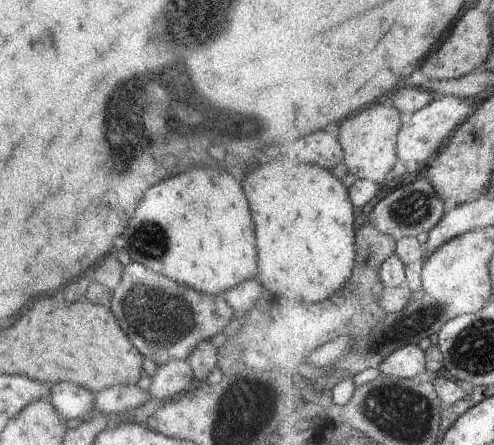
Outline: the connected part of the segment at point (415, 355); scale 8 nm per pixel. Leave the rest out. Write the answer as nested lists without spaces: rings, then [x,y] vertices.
[[[409,344],[395,350],[378,369],[387,377],[413,379],[427,372],[426,353],[417,344]]]

